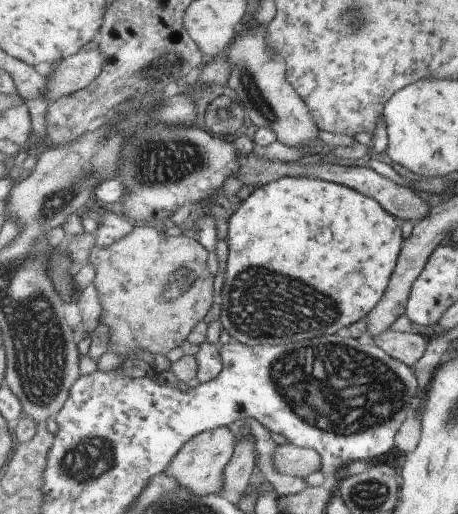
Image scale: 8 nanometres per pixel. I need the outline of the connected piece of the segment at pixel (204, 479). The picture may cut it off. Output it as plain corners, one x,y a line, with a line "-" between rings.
227,426
201,433
181,447
176,458
169,465
168,473
173,475
182,487
194,495
221,492
224,489
224,479
222,478
224,468
231,462
237,445
237,436

